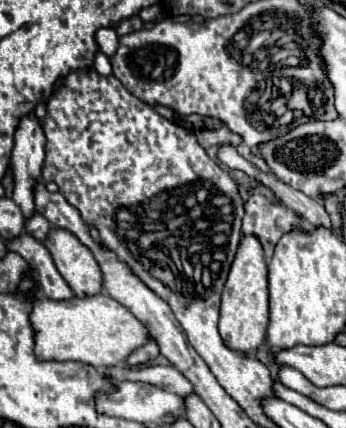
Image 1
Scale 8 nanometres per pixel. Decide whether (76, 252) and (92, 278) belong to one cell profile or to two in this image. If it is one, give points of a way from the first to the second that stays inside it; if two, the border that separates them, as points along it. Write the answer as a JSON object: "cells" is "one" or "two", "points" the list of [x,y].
{"cells":"one","points":[[83,250]]}

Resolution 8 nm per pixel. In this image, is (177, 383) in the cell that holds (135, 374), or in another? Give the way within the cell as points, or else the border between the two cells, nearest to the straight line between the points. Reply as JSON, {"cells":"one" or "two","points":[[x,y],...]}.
{"cells":"one","points":[[157,371]]}

